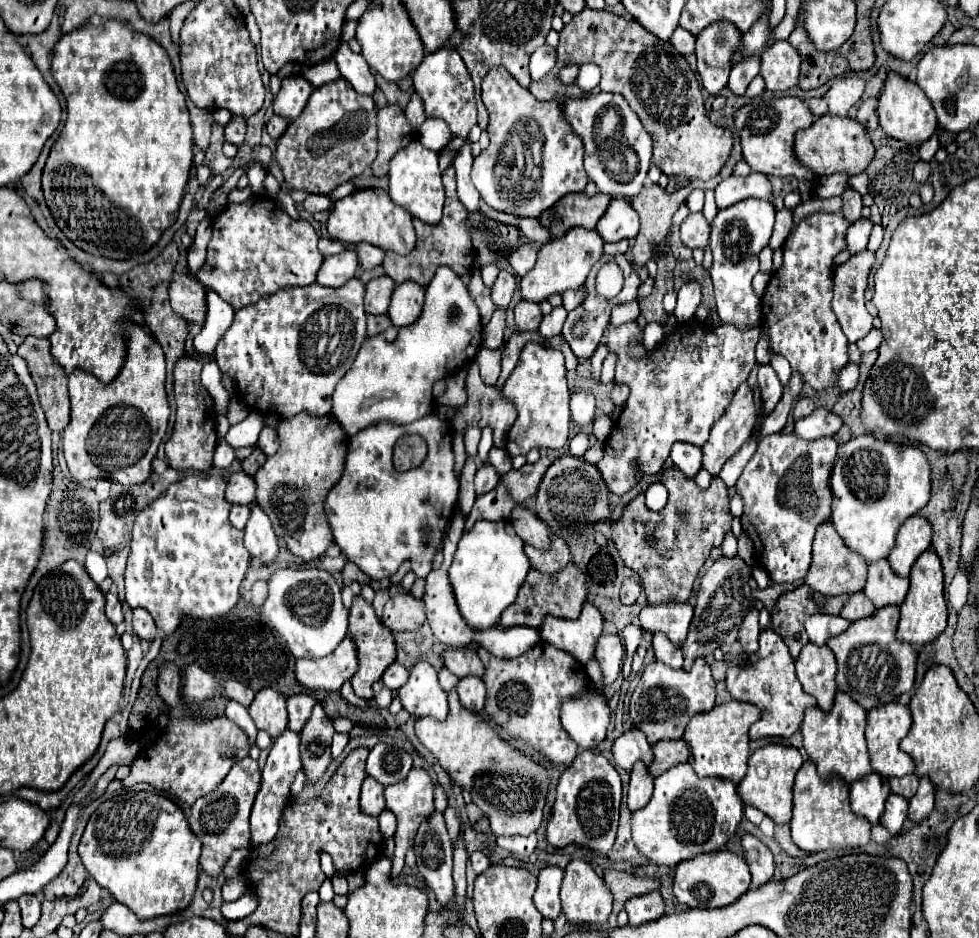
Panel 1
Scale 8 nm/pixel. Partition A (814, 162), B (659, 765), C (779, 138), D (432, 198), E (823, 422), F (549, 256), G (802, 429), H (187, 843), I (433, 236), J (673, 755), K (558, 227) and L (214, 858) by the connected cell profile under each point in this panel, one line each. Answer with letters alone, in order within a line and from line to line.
A
B J
C
D
E G
F
H
I
K
L

